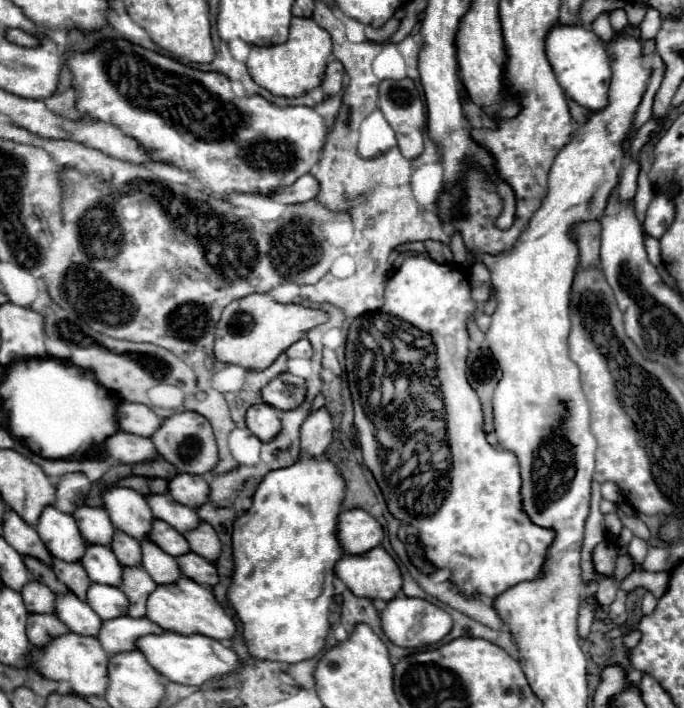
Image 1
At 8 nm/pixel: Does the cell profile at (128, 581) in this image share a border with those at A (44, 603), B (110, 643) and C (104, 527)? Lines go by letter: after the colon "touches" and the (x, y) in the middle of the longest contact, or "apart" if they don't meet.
A: apart
B: touches (134, 617)
C: apart

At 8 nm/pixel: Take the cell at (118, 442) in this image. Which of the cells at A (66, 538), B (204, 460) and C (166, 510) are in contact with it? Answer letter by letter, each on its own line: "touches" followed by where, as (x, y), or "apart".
A: apart
B: touches (154, 446)
C: apart

